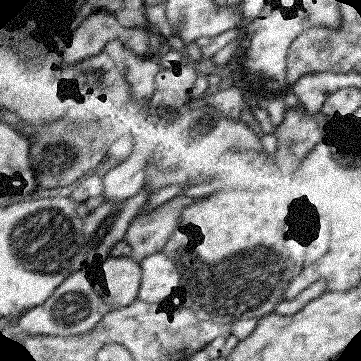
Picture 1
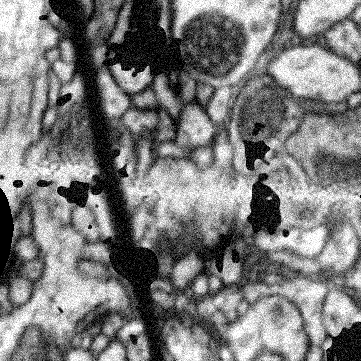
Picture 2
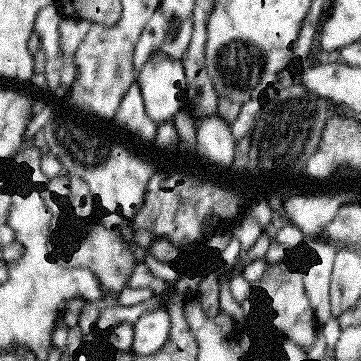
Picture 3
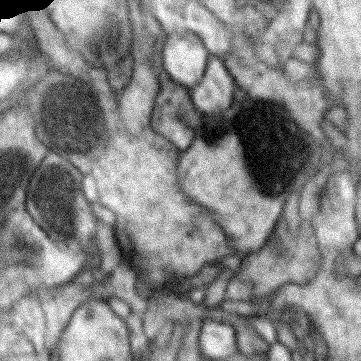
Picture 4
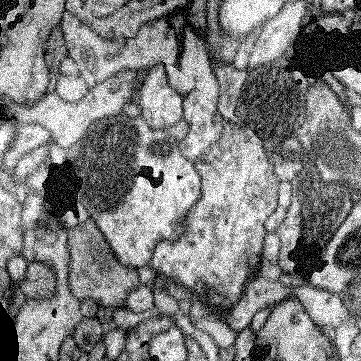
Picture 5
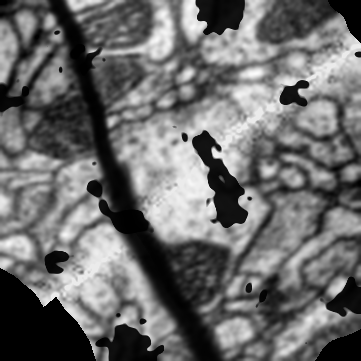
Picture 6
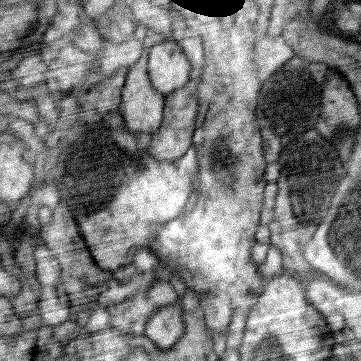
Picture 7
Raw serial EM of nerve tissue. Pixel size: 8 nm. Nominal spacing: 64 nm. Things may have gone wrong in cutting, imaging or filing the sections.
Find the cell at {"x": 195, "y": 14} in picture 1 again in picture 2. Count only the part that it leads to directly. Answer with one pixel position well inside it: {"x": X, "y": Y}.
{"x": 274, "y": 325}

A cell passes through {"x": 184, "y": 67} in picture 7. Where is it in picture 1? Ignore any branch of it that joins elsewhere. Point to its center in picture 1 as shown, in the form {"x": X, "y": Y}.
{"x": 116, "y": 279}

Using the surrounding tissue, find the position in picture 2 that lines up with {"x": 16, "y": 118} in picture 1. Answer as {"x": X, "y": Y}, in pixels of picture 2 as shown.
{"x": 323, "y": 111}

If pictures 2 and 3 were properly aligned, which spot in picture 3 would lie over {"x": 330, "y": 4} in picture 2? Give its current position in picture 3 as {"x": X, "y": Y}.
{"x": 350, "y": 21}

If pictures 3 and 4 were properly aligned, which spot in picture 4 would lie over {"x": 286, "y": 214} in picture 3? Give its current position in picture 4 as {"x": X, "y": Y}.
{"x": 86, "y": 257}

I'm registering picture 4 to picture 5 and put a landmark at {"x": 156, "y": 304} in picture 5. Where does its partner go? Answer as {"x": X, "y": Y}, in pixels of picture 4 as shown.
{"x": 226, "y": 293}

